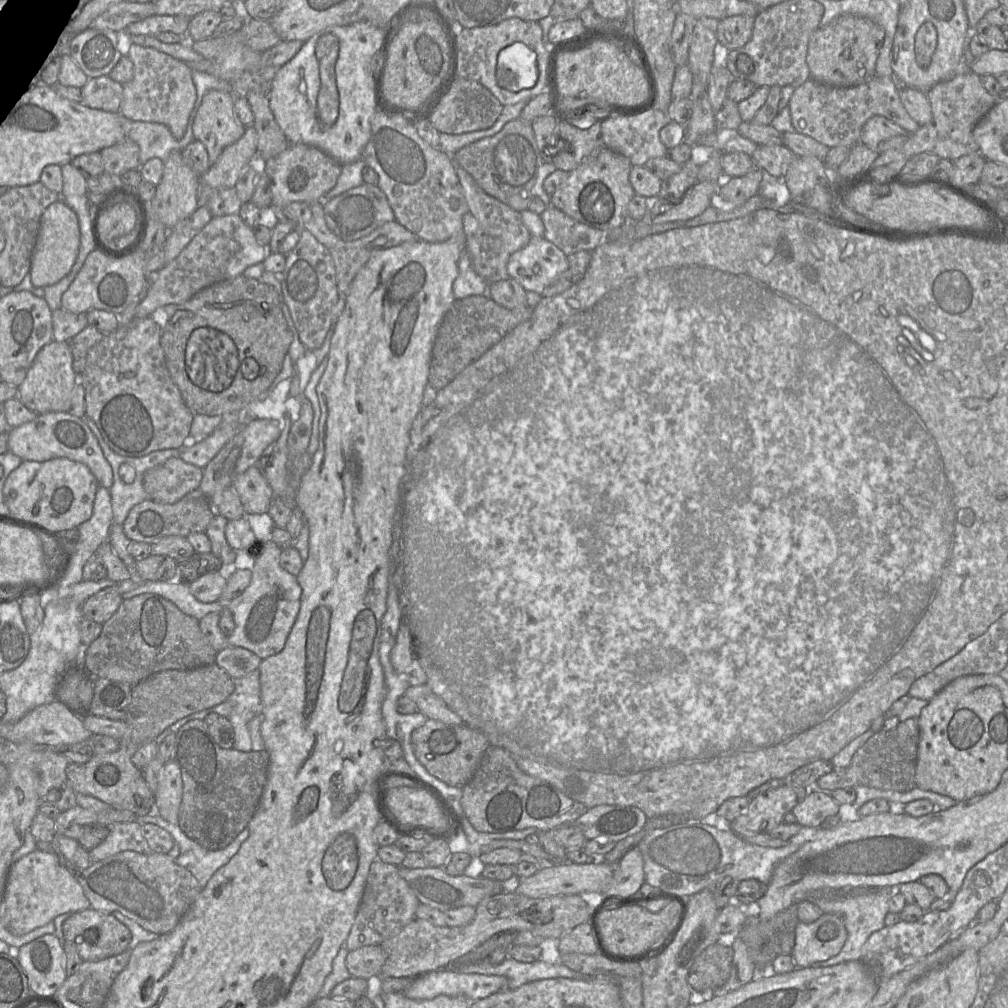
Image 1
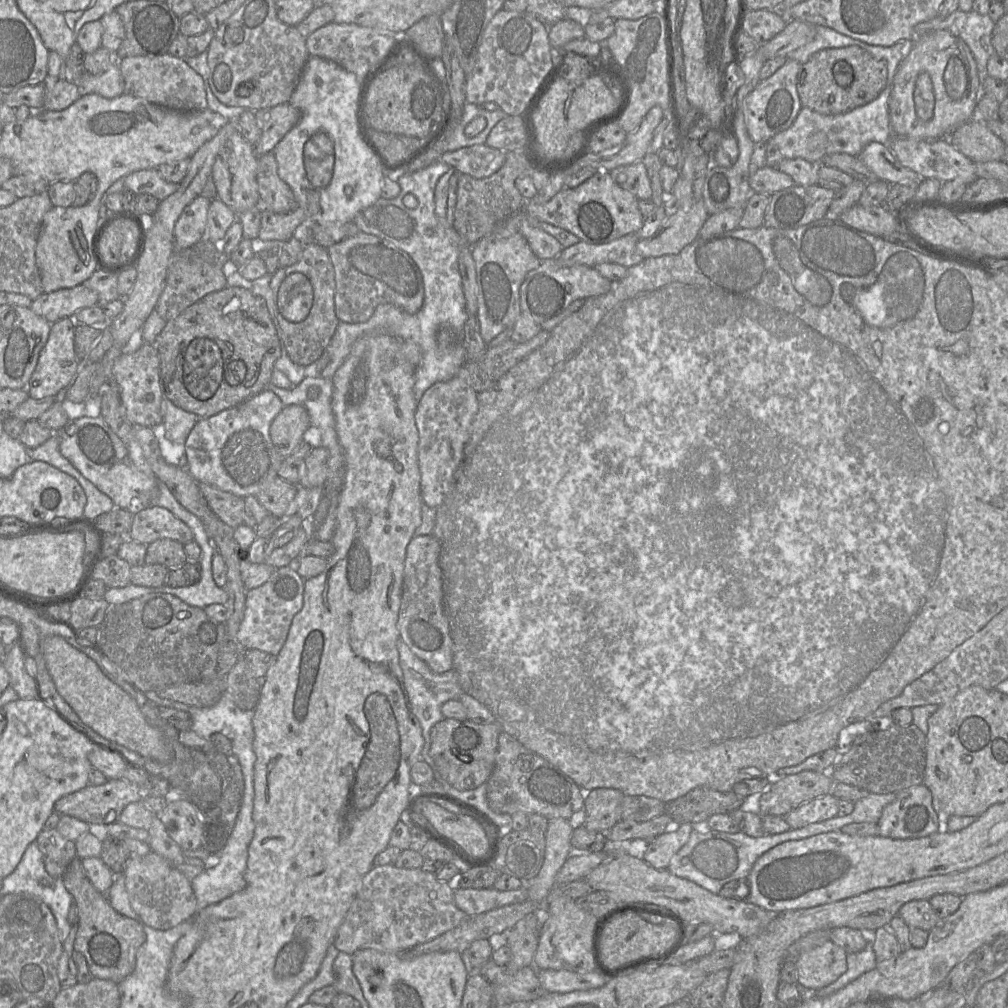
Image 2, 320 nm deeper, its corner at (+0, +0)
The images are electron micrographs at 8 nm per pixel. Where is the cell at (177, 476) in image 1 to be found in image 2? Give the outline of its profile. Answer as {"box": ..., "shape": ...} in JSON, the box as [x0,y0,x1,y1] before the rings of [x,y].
{"box":[198,483,244,528],"shape":[[[198,483],[200,493],[215,515],[231,528],[244,522],[244,497],[236,496],[207,483]]]}

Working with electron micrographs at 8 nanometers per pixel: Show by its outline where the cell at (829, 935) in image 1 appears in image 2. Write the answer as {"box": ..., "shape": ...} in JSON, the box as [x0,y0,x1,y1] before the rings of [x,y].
{"box":[795,940,846,992],"shape":[[[831,940],[803,953],[795,960],[798,985],[815,992],[832,984],[846,972],[846,956]]]}

